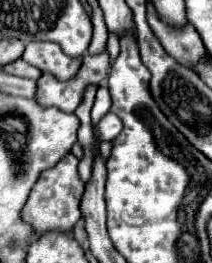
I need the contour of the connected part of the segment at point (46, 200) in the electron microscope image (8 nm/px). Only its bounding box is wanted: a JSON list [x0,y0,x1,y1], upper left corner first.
[22,154,84,238]

